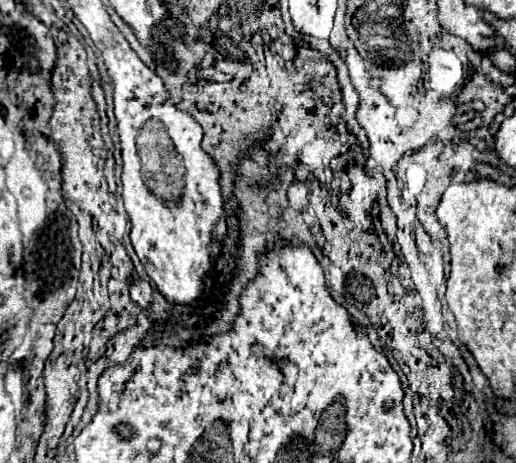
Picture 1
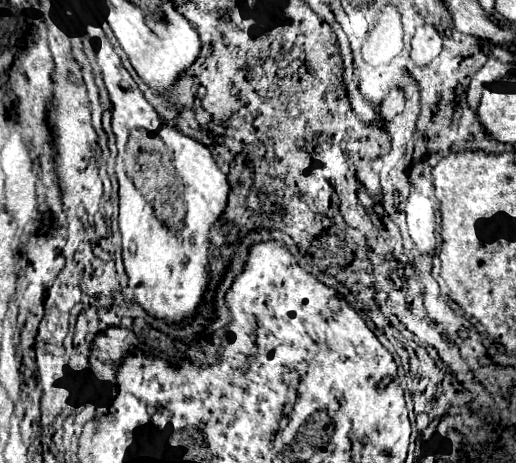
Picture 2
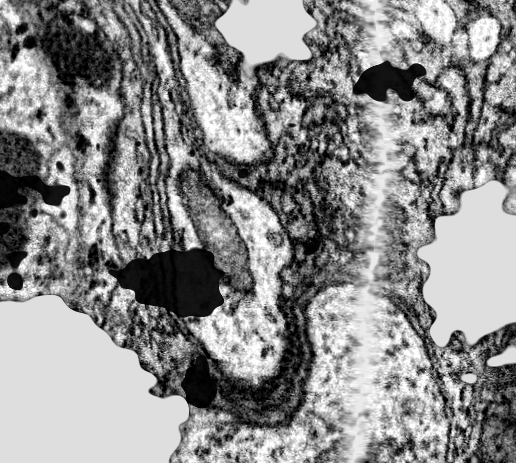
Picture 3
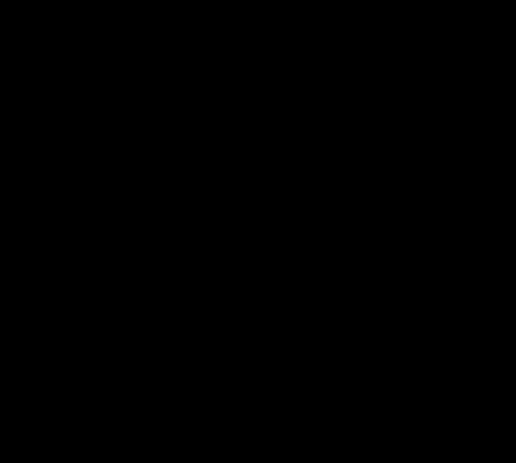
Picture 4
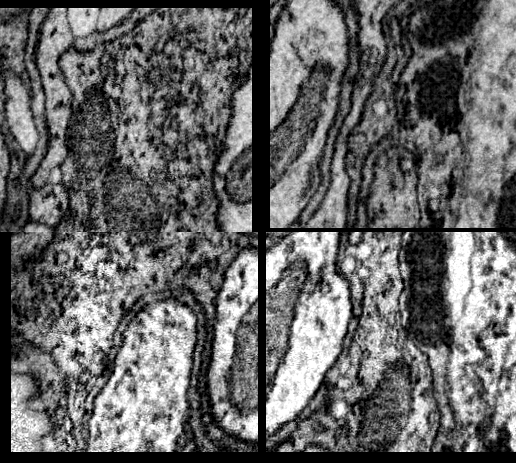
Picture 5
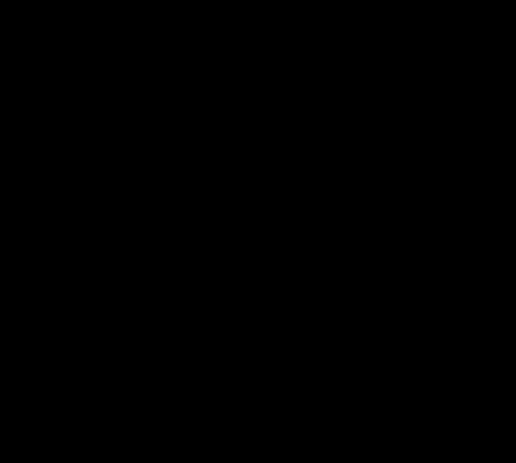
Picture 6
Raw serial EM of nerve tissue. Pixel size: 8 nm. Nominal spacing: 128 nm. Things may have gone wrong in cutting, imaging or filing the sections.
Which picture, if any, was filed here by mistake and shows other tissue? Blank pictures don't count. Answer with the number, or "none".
none

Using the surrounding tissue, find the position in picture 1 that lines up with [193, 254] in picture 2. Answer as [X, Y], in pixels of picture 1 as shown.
[218, 279]

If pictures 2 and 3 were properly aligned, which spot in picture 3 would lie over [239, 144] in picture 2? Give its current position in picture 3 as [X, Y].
[281, 163]

